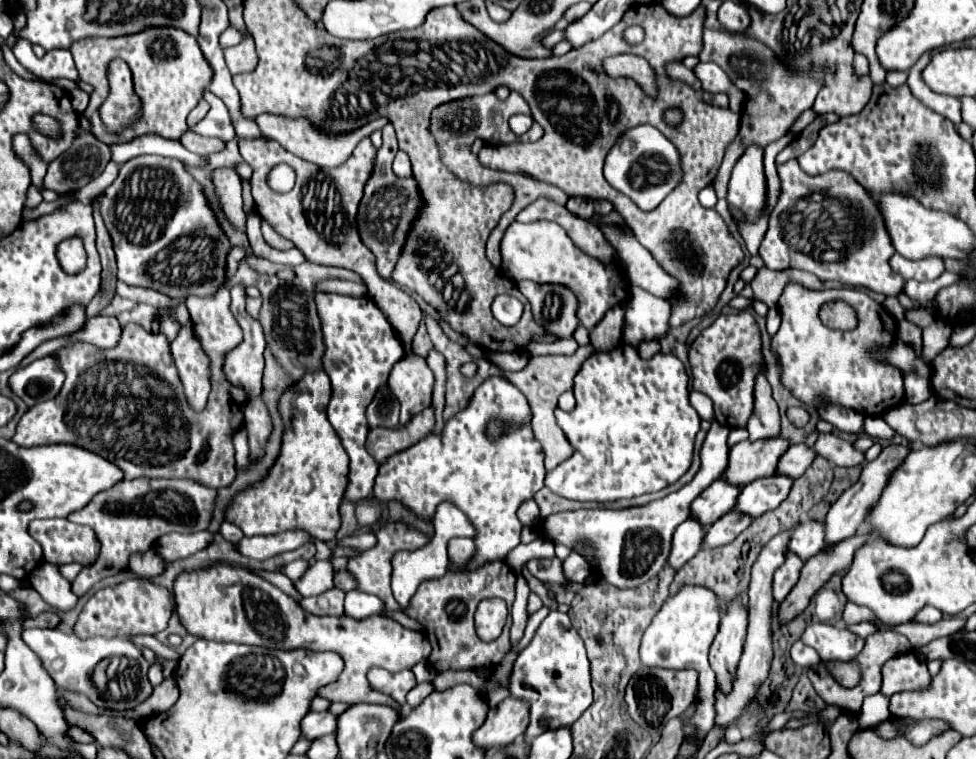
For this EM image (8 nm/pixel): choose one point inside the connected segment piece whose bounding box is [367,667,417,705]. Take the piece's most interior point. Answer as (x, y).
(396, 685)

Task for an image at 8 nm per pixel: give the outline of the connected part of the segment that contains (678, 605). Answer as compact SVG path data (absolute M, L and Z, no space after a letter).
M683 585L679 589L677 595L671 595L663 607L659 609L659 613L653 617L651 625L647 627L643 641L641 641L641 663L645 667L665 667L665 669L695 669L698 673L698 689L697 689L697 706L695 717L691 717L691 721L695 721L695 729L699 729L699 737L705 737L711 729L713 729L713 721L715 721L715 691L717 681L715 681L715 673L709 665L709 647L717 635L717 627L719 627L719 599L711 589L705 589L703 585Z

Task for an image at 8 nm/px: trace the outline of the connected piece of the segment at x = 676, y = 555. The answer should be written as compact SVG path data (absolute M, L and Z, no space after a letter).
M693 515L677 527L673 535L673 549L669 555L669 565L673 569L679 569L681 565L685 565L691 557L695 557L701 551L705 531L707 529Z

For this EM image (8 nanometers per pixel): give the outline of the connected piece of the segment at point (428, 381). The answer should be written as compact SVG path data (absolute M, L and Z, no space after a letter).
M411 355L397 361L387 383L401 401L401 427L405 427L417 413L431 405L435 377L423 357Z

